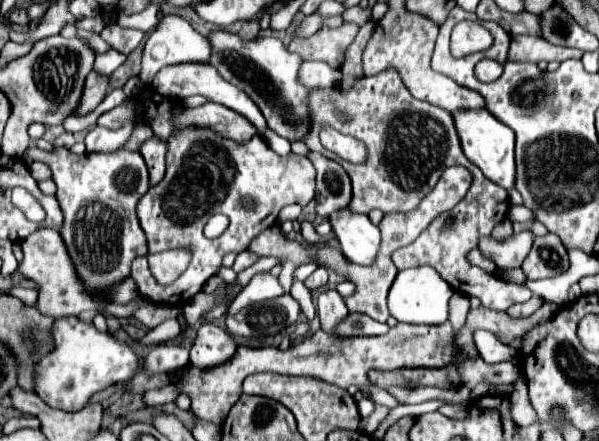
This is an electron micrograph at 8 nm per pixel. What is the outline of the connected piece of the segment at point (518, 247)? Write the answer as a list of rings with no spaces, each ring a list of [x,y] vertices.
[[[525,230],[521,234],[513,234],[505,242],[495,242],[493,236],[483,238],[479,248],[487,256],[491,256],[499,268],[515,268],[521,266],[521,260],[525,260],[525,256],[529,254],[529,248],[533,248],[533,240],[535,236],[529,230]]]

